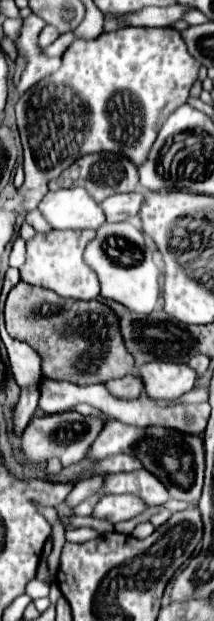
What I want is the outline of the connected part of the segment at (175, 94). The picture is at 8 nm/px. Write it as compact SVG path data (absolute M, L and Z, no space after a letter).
M124 27L124 29L118 29L118 31L110 31L110 33L102 33L98 39L94 41L74 41L68 51L64 53L62 57L62 67L58 73L38 81L34 87L30 87L22 97L20 101L16 103L16 119L18 119L18 131L20 131L20 139L22 139L22 147L24 147L24 173L26 173L26 181L24 185L18 189L24 197L24 207L30 211L30 209L36 209L38 203L42 201L42 197L48 193L46 189L46 183L50 179L56 179L64 169L68 169L78 157L82 155L88 155L88 153L98 153L98 151L114 151L114 153L122 153L126 157L130 157L130 161L140 167L144 161L146 161L146 155L156 139L156 133L160 129L160 125L164 123L164 119L178 107L178 105L184 105L186 99L188 99L188 93L190 93L190 87L192 83L198 79L198 61L194 61L194 57L188 53L186 49L186 43L182 41L182 35L178 31L174 31L172 27L150 27L150 29L142 29L142 27Z

